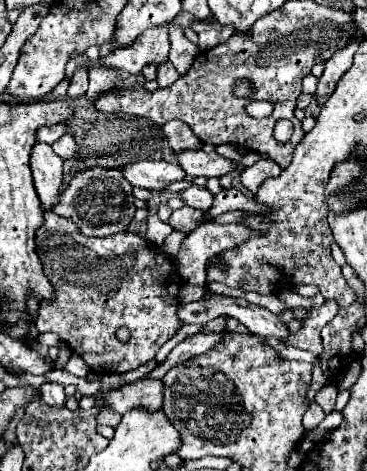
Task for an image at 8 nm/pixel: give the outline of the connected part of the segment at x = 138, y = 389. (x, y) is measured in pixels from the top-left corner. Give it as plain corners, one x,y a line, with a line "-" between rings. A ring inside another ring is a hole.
137,380
129,386
113,390
107,394
107,404
119,414
131,410
131,406
143,406
147,410
161,408
163,404
163,382
161,380

